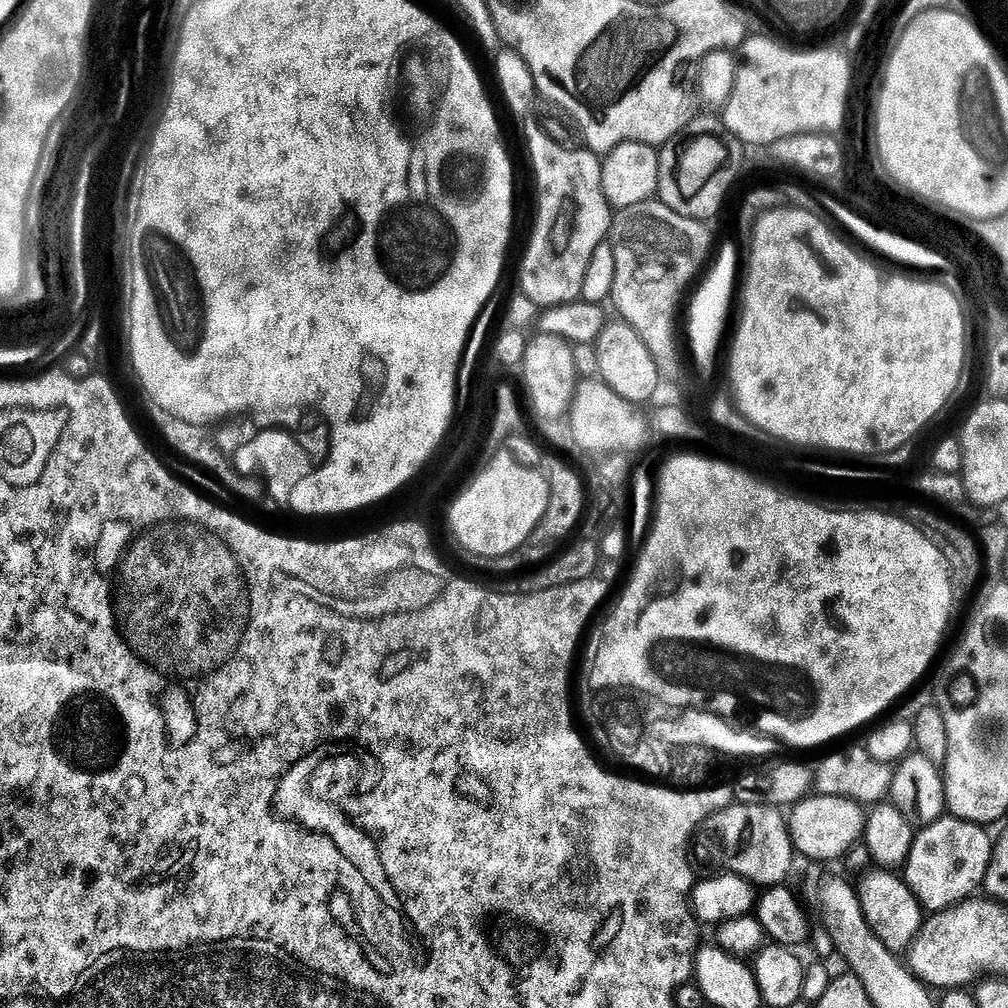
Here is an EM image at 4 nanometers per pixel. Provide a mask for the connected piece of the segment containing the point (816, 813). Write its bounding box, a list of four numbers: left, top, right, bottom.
[787,794,866,860]

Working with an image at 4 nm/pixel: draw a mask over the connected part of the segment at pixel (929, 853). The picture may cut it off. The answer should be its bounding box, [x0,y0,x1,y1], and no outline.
[902,814,994,913]

